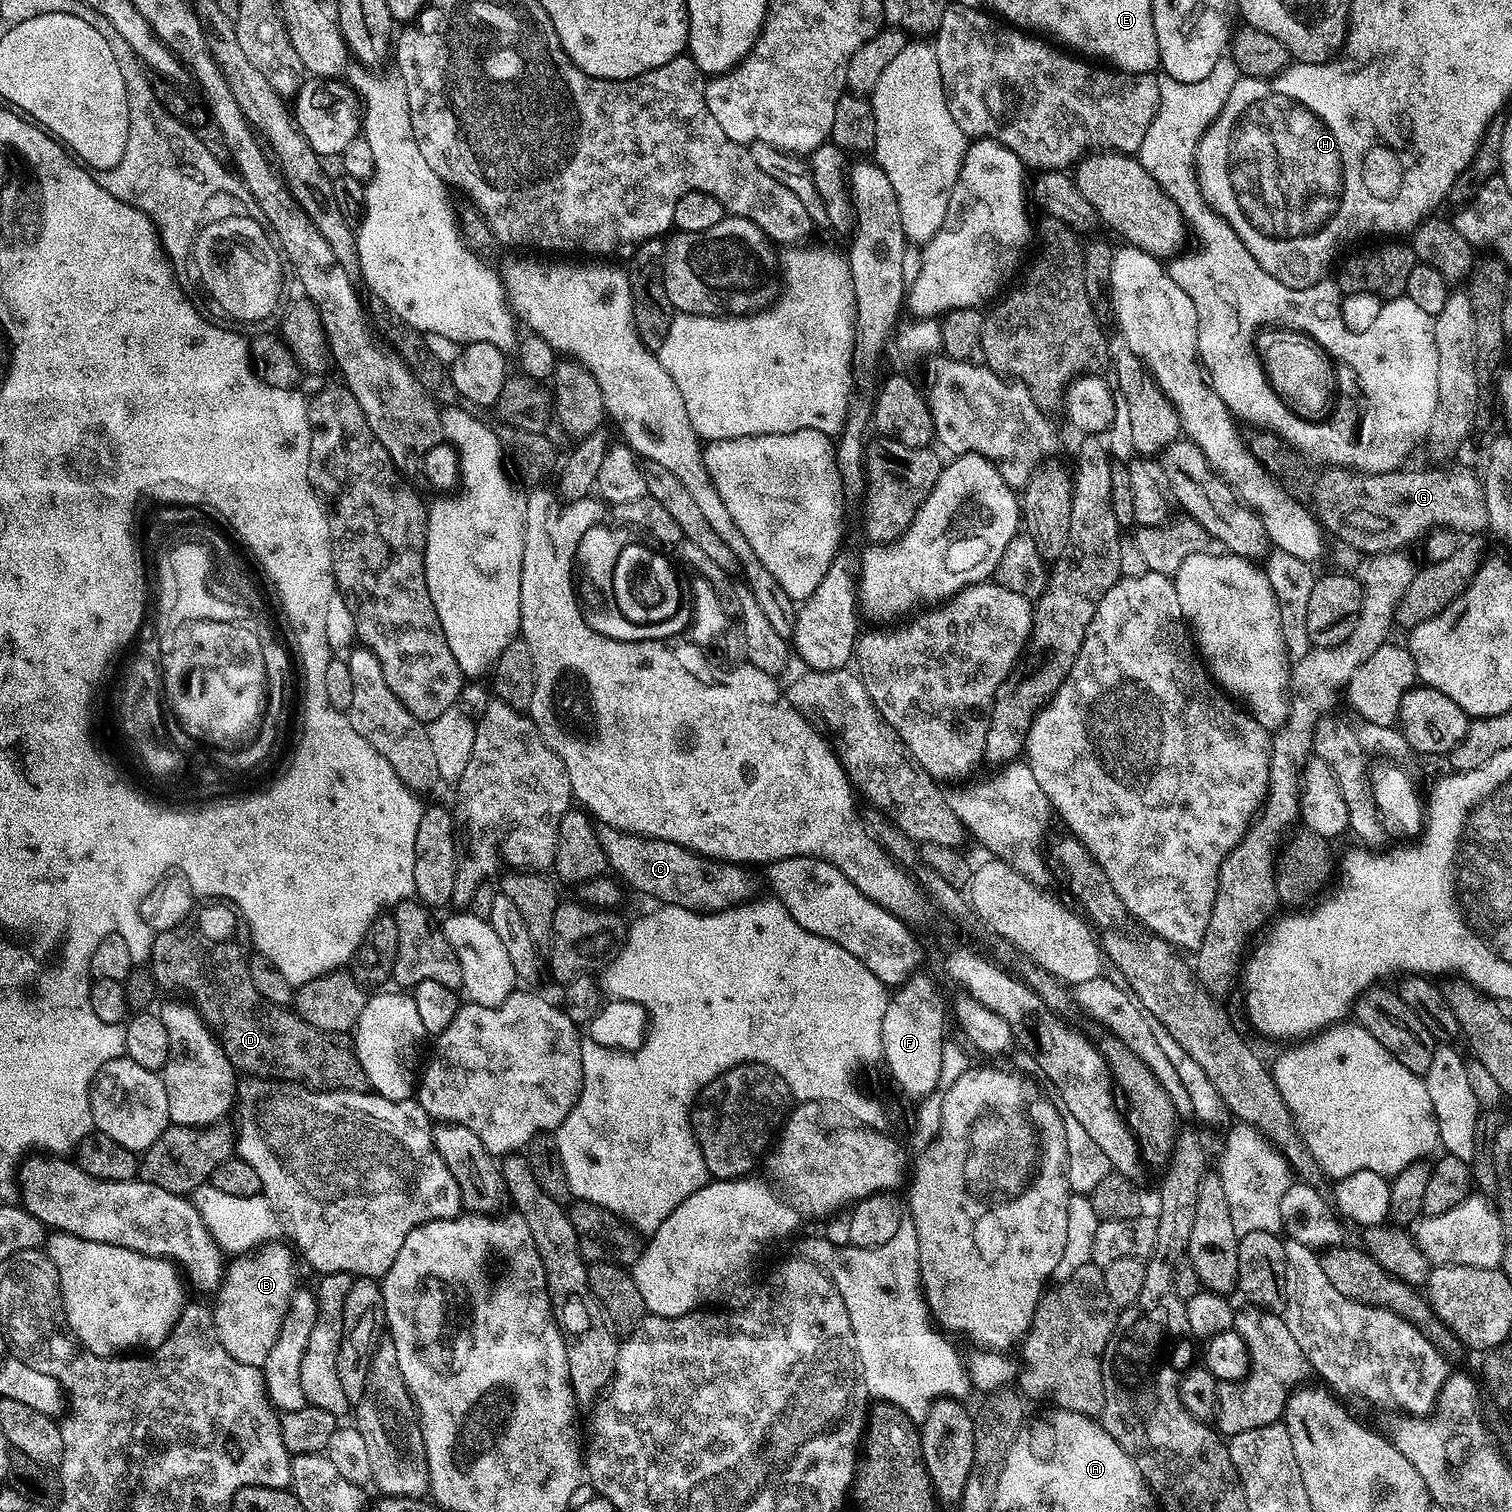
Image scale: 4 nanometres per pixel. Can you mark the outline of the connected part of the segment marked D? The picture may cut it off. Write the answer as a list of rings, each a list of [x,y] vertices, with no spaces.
[[[204,902],[200,906],[193,907],[185,920],[173,929],[155,933],[150,967],[157,985],[161,989],[180,987],[190,999],[196,1000],[195,1010],[219,1041],[224,1057],[241,1073],[290,1080],[314,1092],[365,1091],[369,1087],[368,1080],[355,1052],[353,1037],[339,1030],[310,1026],[299,1012],[262,998],[258,986],[254,986],[254,978],[250,978],[250,965],[244,968],[244,962],[250,958],[254,948],[244,917],[227,902]]]

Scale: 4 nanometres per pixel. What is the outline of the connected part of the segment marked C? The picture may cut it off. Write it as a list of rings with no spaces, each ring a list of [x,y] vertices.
[[[607,826],[599,829],[599,836],[608,860],[607,867],[625,885],[628,883],[634,891],[656,900],[652,902],[673,904],[691,912],[707,914],[737,908],[740,904],[749,903],[757,895],[756,880],[748,873],[751,871],[745,865],[732,864],[729,860],[714,860],[674,842],[645,840],[642,836]]]

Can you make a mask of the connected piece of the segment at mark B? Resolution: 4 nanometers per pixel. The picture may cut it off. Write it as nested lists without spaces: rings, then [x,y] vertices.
[[[272,1242],[256,1253],[237,1257],[227,1265],[213,1307],[213,1328],[224,1349],[241,1364],[261,1369],[277,1341],[281,1322],[296,1288],[292,1270],[293,1251]]]

